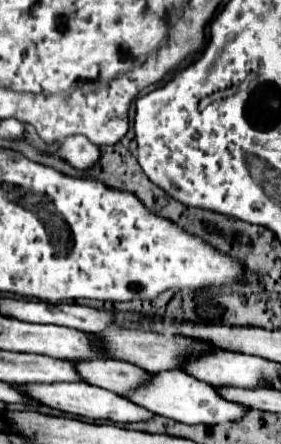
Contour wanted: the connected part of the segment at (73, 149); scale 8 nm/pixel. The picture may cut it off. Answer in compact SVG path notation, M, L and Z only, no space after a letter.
M72 136L72 138L66 138L58 146L56 154L60 158L68 160L74 168L88 170L88 168L92 168L98 162L100 150L98 150L98 146L92 146L84 136Z

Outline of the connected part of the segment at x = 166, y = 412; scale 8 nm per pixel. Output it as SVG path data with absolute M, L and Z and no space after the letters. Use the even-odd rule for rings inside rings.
M166 370L164 374L156 374L156 382L152 382L152 386L142 386L140 390L136 390L136 394L130 394L128 398L132 398L132 402L146 406L148 410L156 412L158 416L164 418L172 418L172 420L180 420L184 424L224 424L224 422L236 422L240 418L244 418L252 408L240 402L232 402L220 396L220 392L198 380L192 378L186 372L174 372L174 370Z

